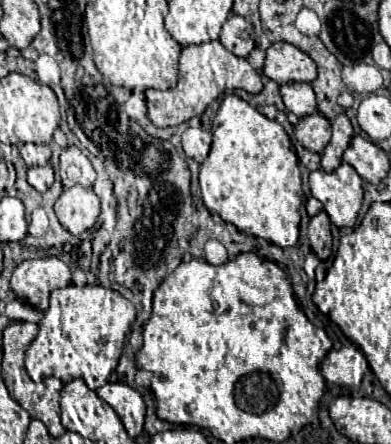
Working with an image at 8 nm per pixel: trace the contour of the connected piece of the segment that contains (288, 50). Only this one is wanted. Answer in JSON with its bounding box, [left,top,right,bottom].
[265,43,317,85]

